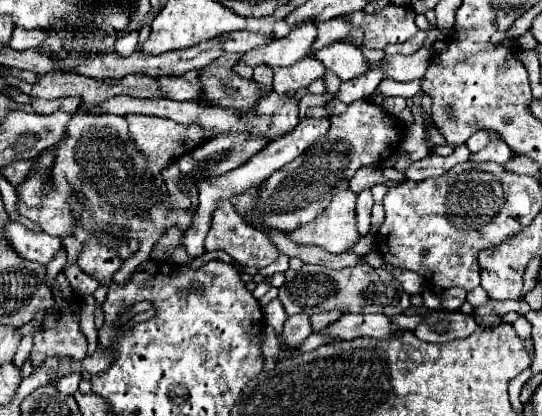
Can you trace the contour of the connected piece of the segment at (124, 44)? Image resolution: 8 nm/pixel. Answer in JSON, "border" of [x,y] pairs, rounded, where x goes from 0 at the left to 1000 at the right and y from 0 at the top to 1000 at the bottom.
{"border":[[[238,77],[216,96],[212,123],[223,135],[238,135],[251,123],[255,99],[255,77]]]}

